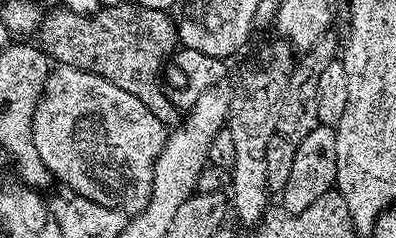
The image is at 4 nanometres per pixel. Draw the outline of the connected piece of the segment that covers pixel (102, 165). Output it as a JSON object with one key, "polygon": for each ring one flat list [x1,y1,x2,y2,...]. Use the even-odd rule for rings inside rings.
{"polygon":[[54,65,45,81,45,91,37,105,33,117,33,143,35,150,43,160,54,179,65,186,70,186,78,198,86,198,95,204,103,204,114,210,128,211,129,202,125,199,125,170,133,178,148,179,151,167,163,152,167,137,167,127,155,118,151,109,137,100,129,92,117,88,111,80,91,71,65,65],[93,166,101,178,93,178]]}

